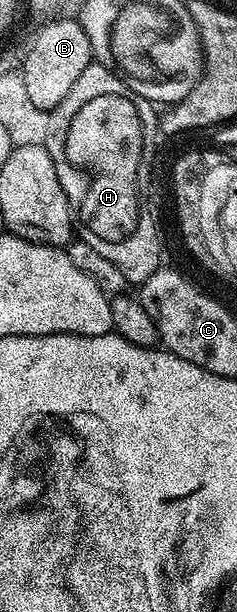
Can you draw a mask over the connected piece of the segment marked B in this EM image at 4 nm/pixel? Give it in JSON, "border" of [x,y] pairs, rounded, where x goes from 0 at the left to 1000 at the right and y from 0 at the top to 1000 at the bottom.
{"border":[[[321,28],[228,29],[177,42],[190,44],[143,59],[122,83],[101,83],[80,118],[97,124],[97,139],[114,142],[114,158],[148,168],[148,176],[203,183],[257,168],[283,150],[300,150],[316,131],[333,131],[350,111],[397,100],[397,92],[367,52],[350,52]]]}

